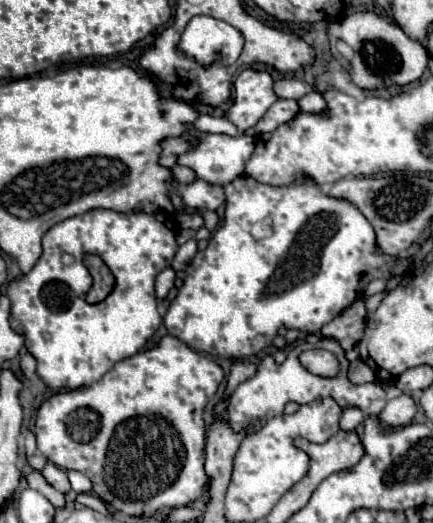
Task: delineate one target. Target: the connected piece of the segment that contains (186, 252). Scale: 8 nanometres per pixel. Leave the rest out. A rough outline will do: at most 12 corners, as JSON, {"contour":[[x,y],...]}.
{"contour":[[196,240],[182,244],[172,268],[184,270],[196,254]]}

